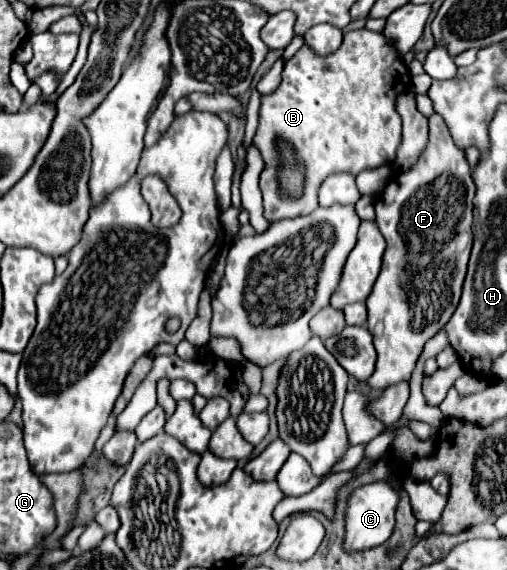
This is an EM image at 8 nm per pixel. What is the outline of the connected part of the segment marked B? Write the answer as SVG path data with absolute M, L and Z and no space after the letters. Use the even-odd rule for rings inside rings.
M366 28L352 30L344 36L342 46L322 58L316 56L308 46L302 46L292 60L284 64L282 84L274 94L264 96L260 104L260 124L254 136L254 144L264 156L264 168L259 177L259 187L264 196L264 216L268 222L282 218L306 216L318 208L318 188L322 180L336 172L358 174L366 168L378 168L394 162L398 144L402 144L402 120L394 110L394 100L398 94L410 88L410 72L396 54L396 48L380 32L370 32ZM279 140L292 146L296 162L304 168L304 188L298 199L286 198L279 191L280 154L277 150Z

